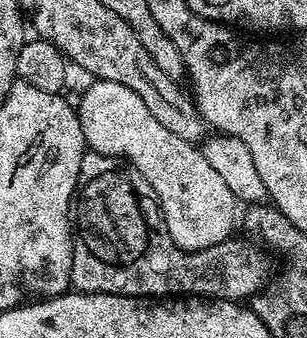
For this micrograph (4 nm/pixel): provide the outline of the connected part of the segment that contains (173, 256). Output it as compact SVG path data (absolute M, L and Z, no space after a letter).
M112 157L112 169L106 169L92 179L78 175L74 198L74 240L72 243L71 288L78 293L117 293L123 297L172 299L177 295L199 295L208 299L212 293L212 273L220 280L220 289L229 301L239 302L261 292L265 284L264 261L256 253L244 253L244 245L229 239L209 249L183 249L168 234L164 214L150 183L140 177L127 161Z

